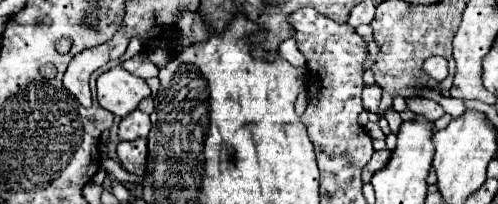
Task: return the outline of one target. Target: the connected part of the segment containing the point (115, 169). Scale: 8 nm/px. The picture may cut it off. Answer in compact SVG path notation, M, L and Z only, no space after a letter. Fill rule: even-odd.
M104 157L100 162L100 167L106 171L106 173L113 175L120 182L131 182L135 184L143 184L144 177L131 175L121 164L113 160L112 158Z

